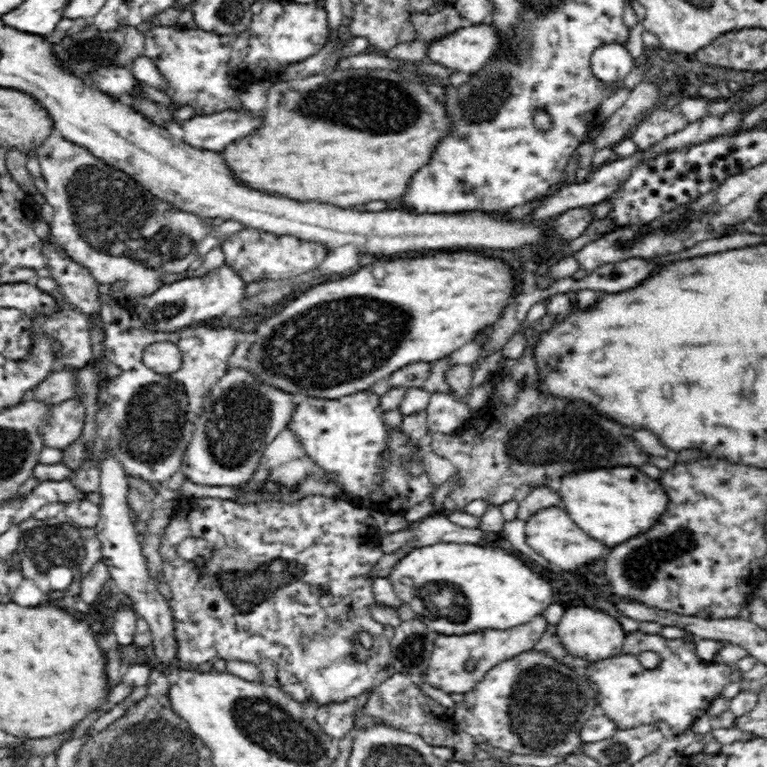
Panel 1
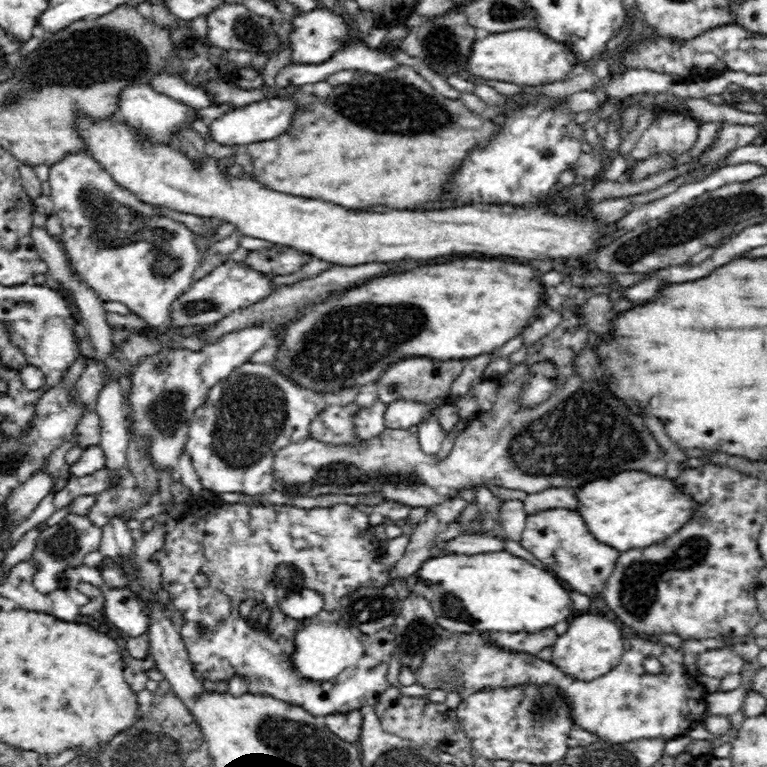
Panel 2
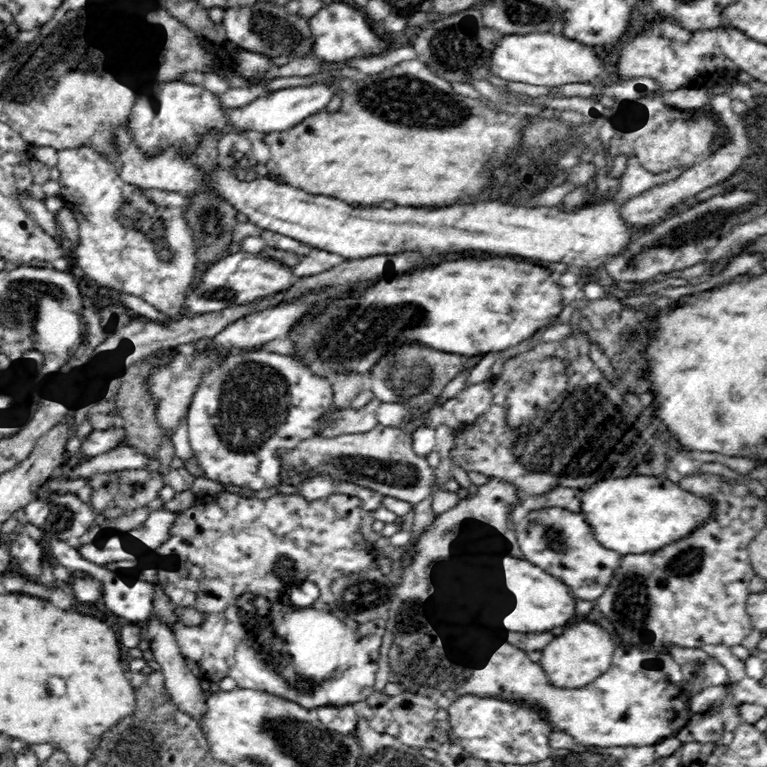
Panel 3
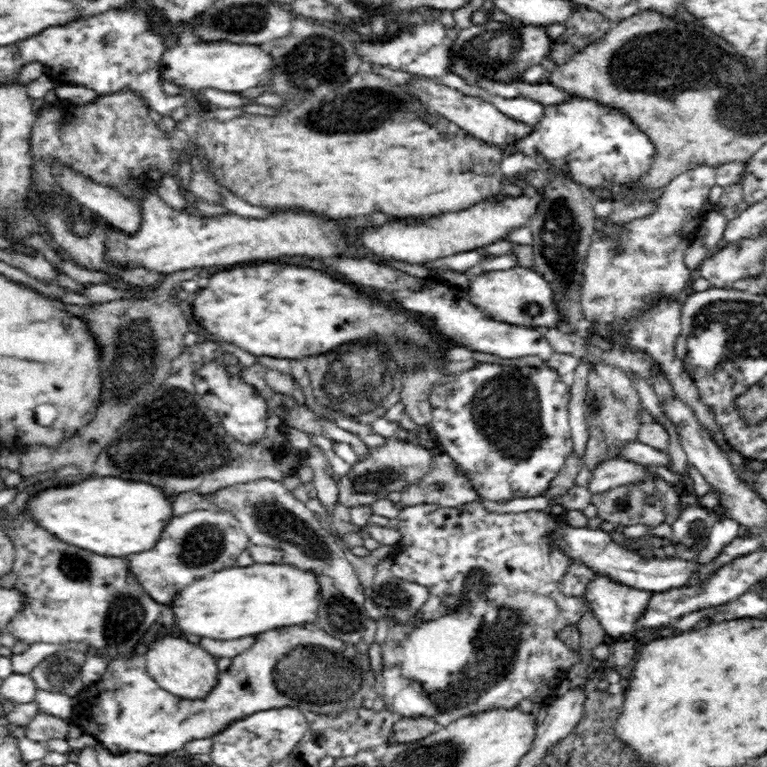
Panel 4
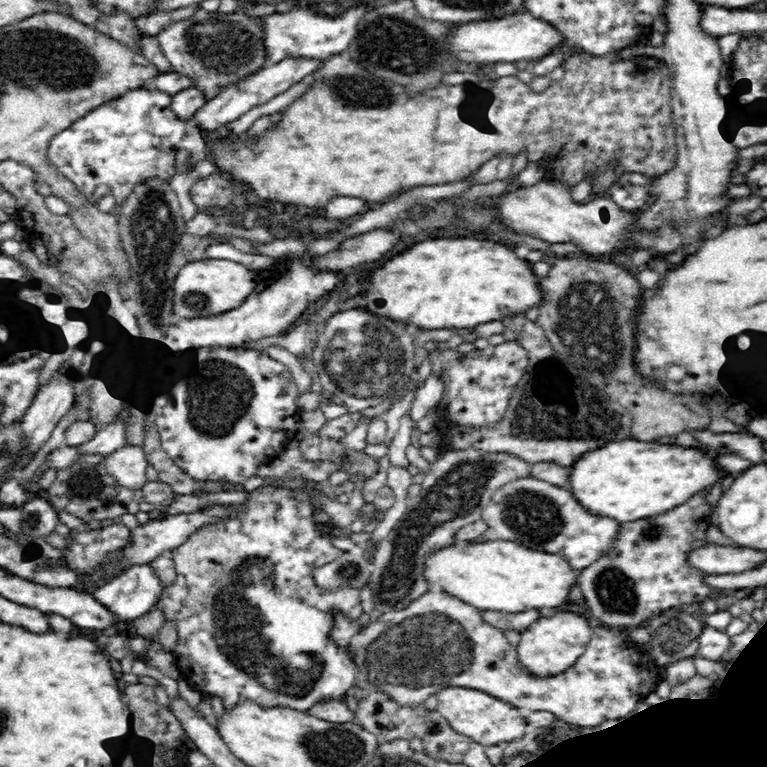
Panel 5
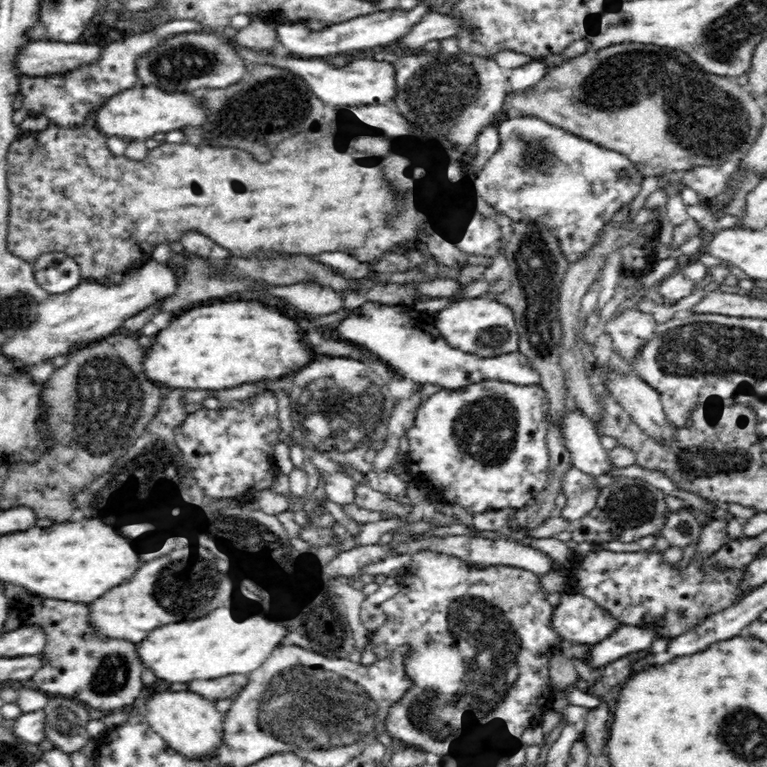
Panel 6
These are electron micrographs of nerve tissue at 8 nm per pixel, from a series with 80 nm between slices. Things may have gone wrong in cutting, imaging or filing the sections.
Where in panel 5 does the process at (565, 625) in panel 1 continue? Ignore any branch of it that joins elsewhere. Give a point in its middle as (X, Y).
(547, 649)

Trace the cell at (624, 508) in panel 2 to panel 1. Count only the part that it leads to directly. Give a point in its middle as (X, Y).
(613, 505)

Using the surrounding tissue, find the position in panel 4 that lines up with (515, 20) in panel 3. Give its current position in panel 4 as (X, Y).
(262, 23)

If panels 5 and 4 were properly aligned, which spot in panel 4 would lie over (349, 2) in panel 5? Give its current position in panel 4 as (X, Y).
(350, 25)

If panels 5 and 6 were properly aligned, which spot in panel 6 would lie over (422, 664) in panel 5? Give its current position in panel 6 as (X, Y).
(314, 719)

